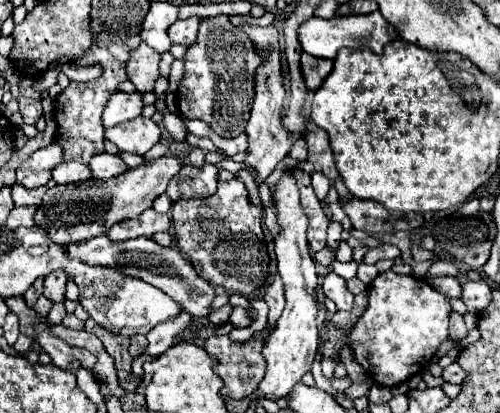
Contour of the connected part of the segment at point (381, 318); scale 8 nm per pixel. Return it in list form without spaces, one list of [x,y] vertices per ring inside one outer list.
[[[386,270],[368,286],[368,306],[354,328],[340,330],[332,322],[324,324],[326,344],[322,354],[336,360],[334,374],[336,378],[344,378],[346,370],[344,364],[340,364],[338,354],[342,348],[350,348],[354,350],[356,362],[376,380],[376,384],[392,388],[428,368],[432,356],[448,338],[450,312],[450,298],[430,288],[426,280]]]

